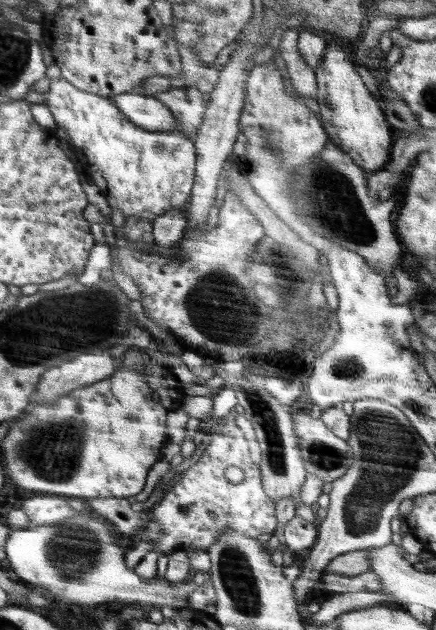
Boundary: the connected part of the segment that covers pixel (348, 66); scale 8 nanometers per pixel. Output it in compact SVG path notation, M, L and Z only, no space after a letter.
M333 42L326 44L324 57L320 65L314 69L318 84L315 99L320 106L321 118L328 139L361 166L364 176L370 177L383 171L389 162L391 152L391 132L385 117L371 92L365 88L363 80L357 76L351 60L345 52Z

